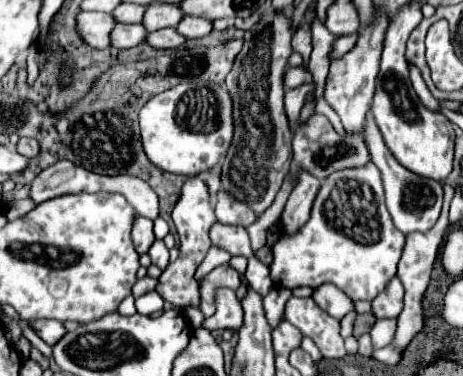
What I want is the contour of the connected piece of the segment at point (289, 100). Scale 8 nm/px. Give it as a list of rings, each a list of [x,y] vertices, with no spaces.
[[[314,82],[303,84],[295,89],[290,89],[284,95],[284,108],[288,117],[292,131],[294,131],[306,96],[310,92],[315,92]]]

